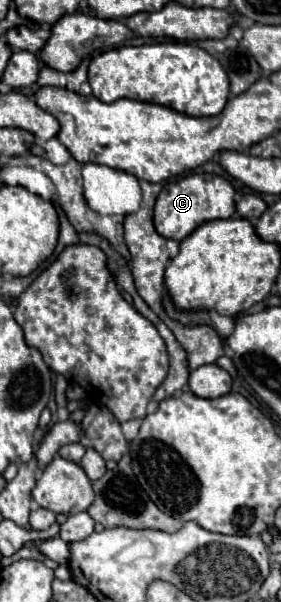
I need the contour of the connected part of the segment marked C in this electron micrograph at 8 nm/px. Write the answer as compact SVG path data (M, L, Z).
M192 173L180 181L164 185L154 205L154 227L162 237L182 241L198 225L212 219L230 219L234 213L234 187L228 179L212 173Z

